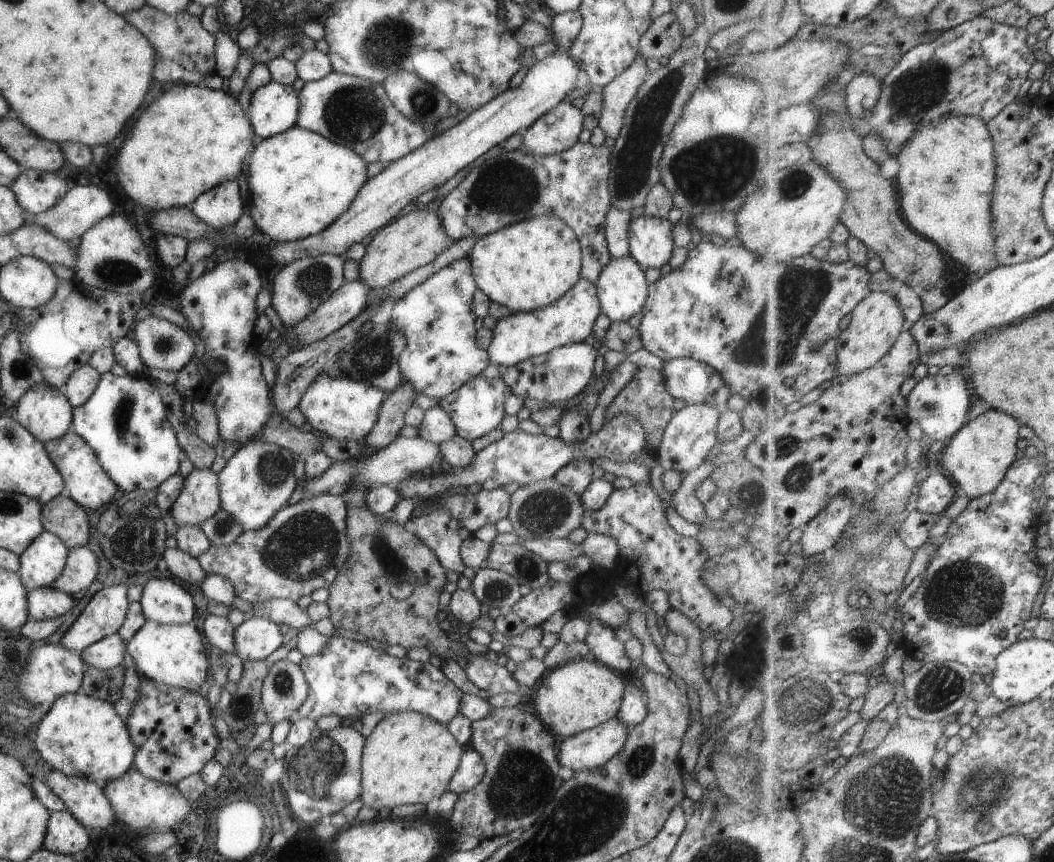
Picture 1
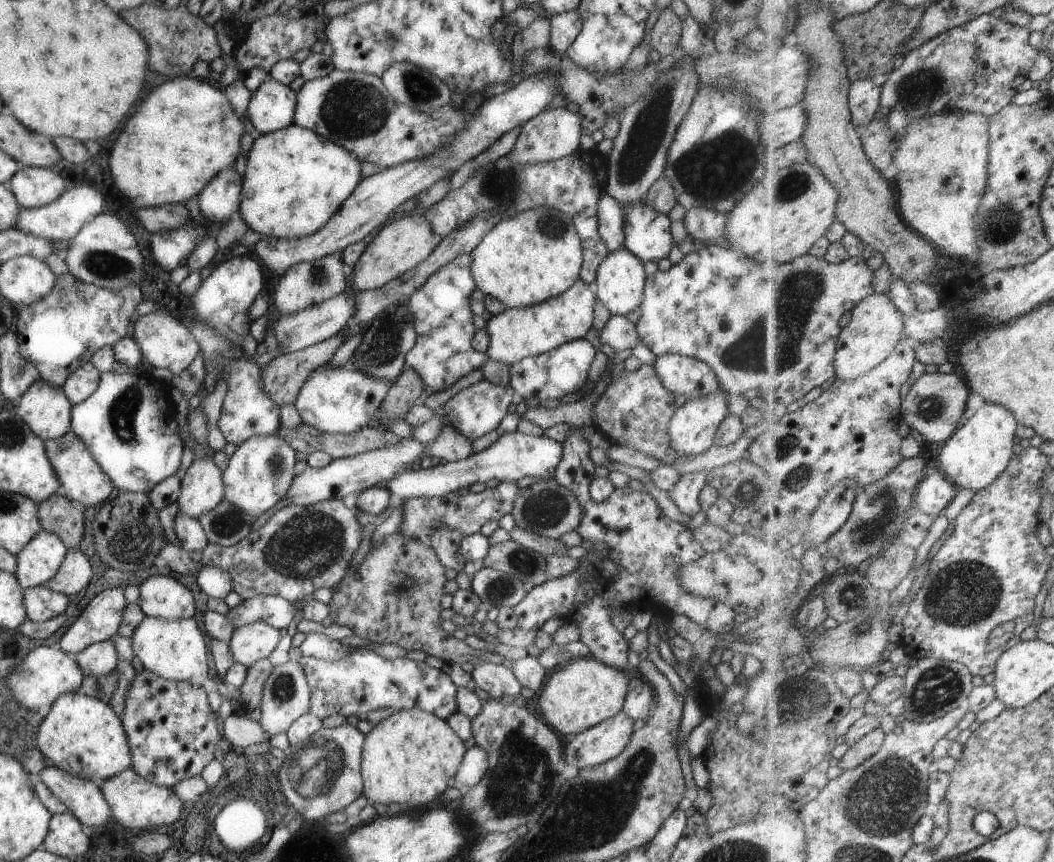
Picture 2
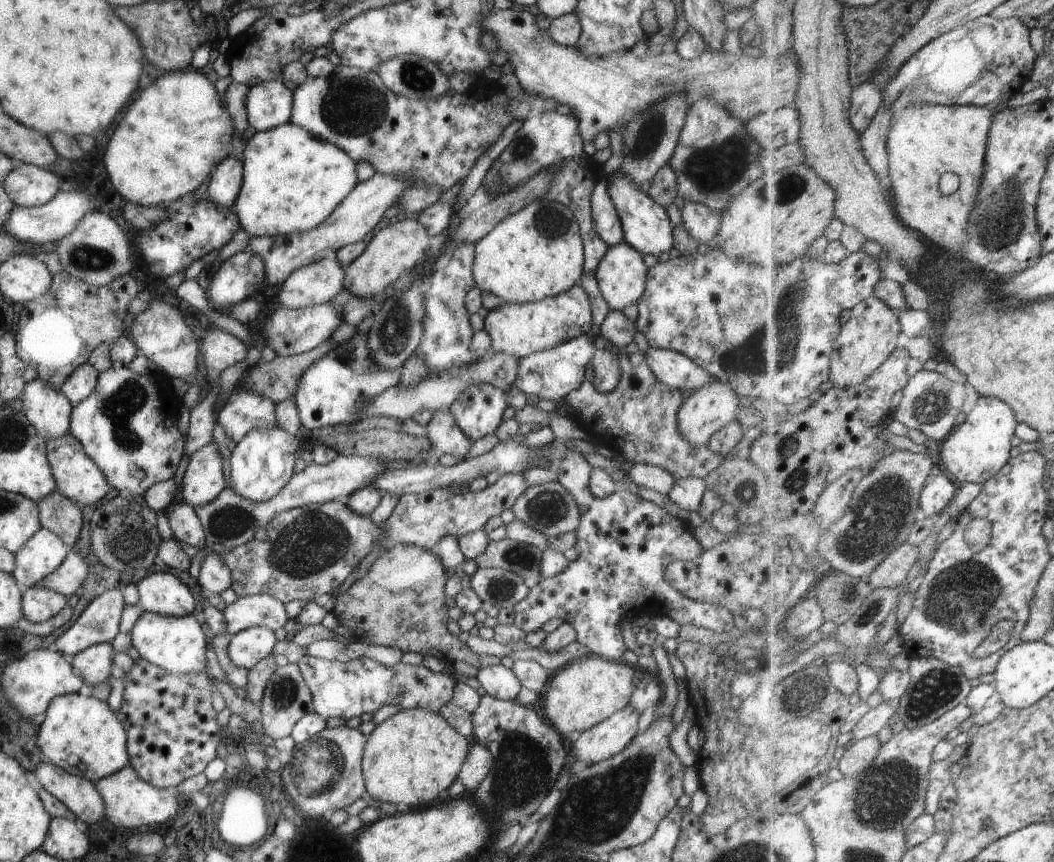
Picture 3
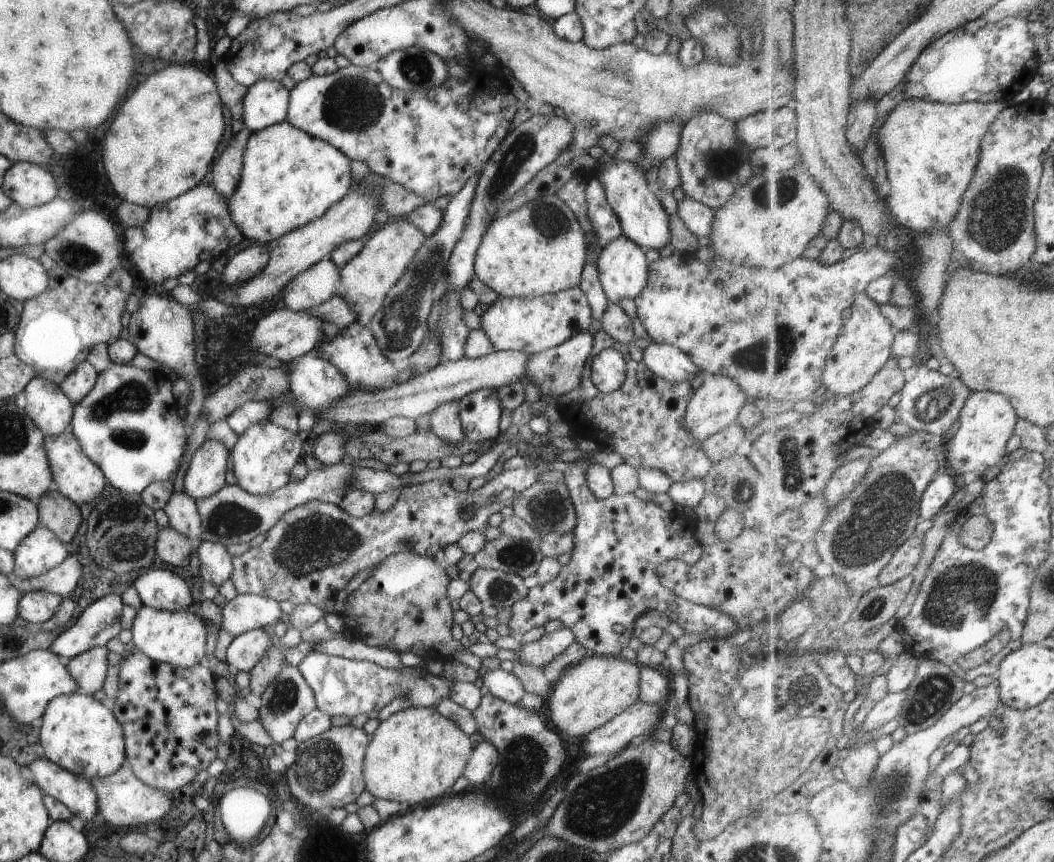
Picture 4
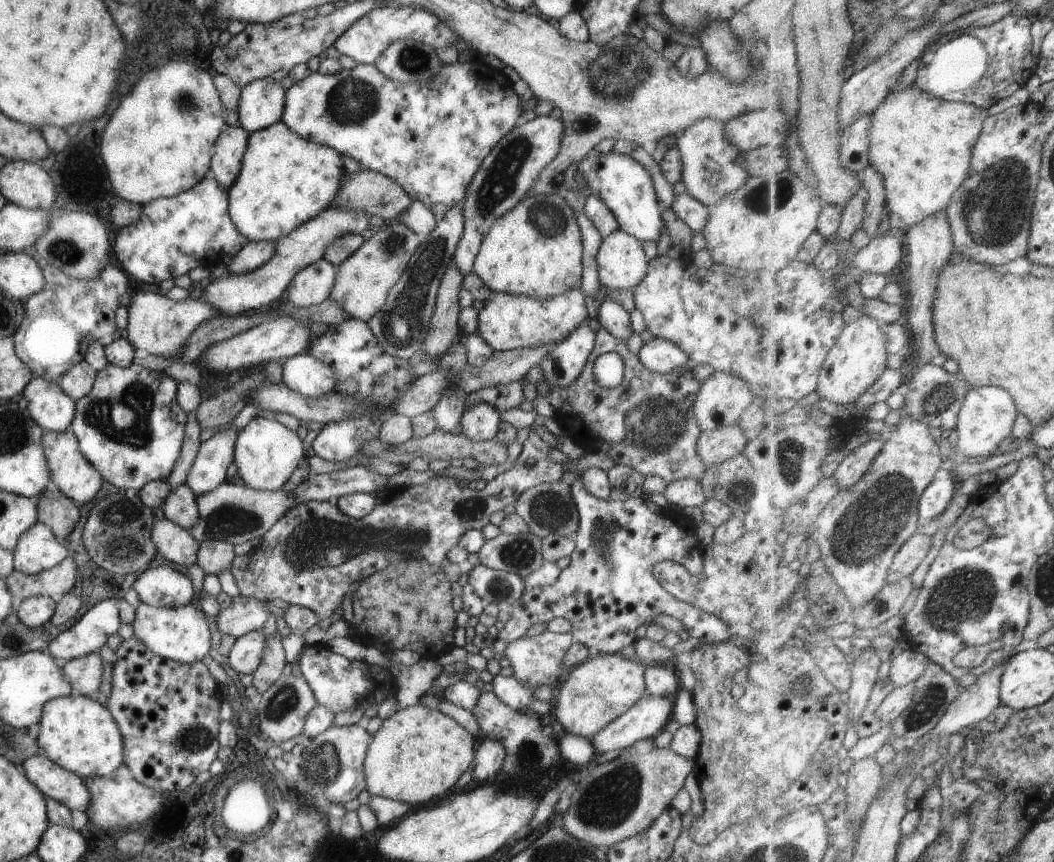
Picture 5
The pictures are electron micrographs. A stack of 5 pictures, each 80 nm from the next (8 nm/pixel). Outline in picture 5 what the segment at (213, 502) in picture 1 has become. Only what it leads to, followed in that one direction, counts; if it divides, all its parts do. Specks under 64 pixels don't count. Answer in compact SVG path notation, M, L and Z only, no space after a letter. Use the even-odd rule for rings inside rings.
M233 427L221 429L201 442L184 482L195 496L213 490L226 480L225 470L234 460L237 433Z

